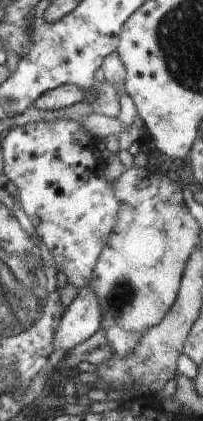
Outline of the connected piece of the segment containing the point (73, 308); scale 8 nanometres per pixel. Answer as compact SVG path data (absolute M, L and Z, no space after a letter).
M92 286L78 289L76 298L65 307L66 313L58 329L58 349L69 350L90 338L102 327L102 316Z

